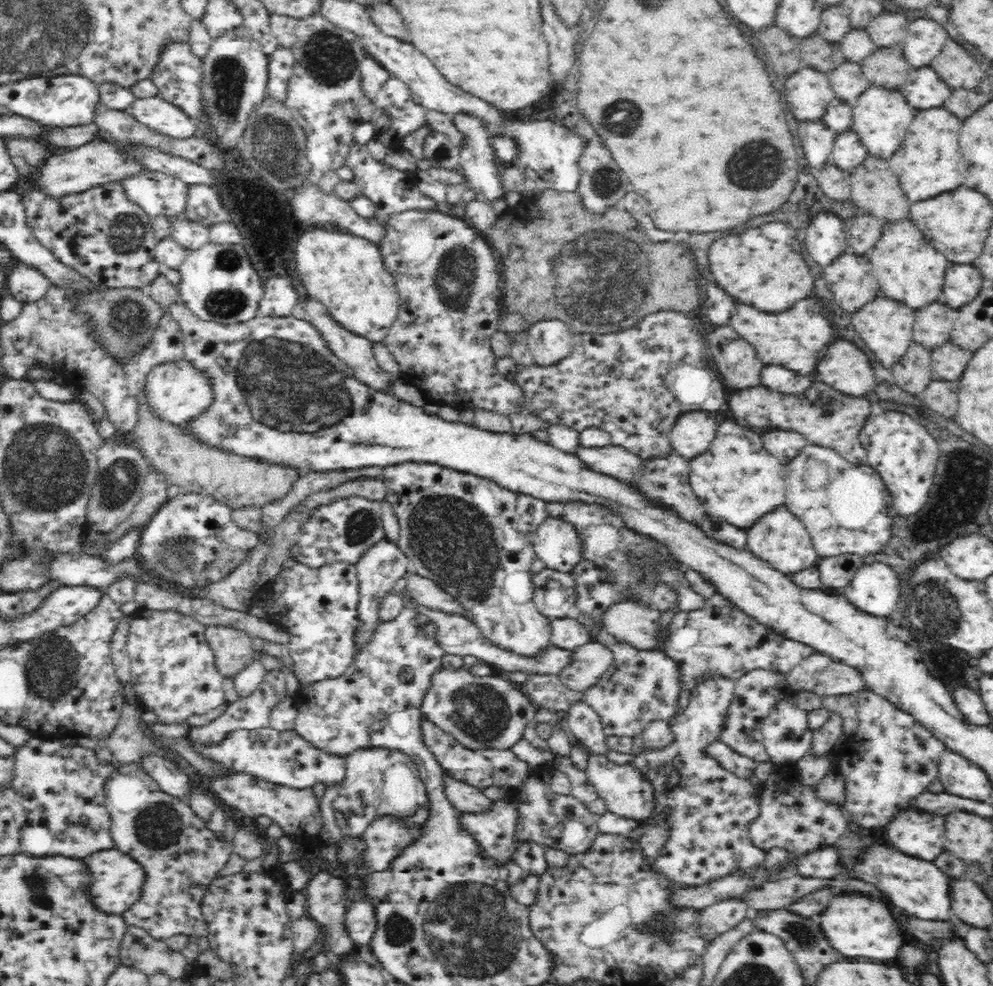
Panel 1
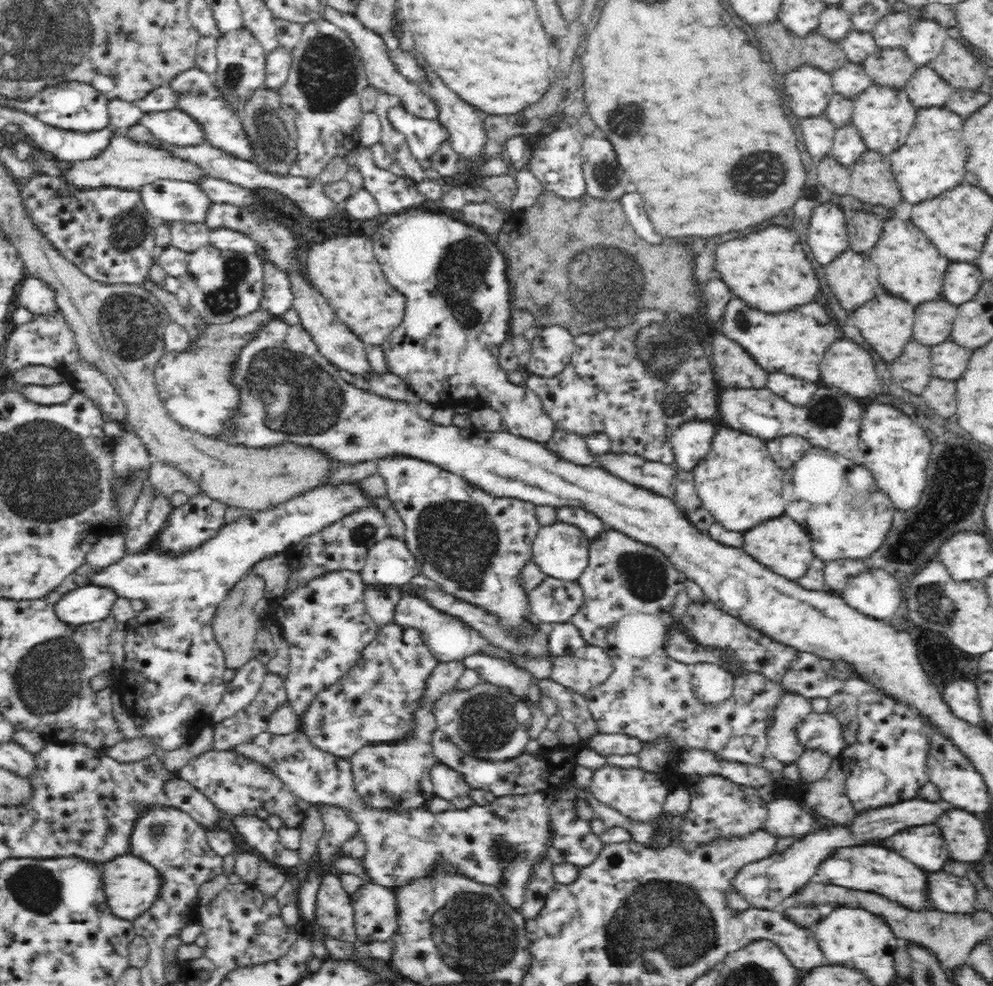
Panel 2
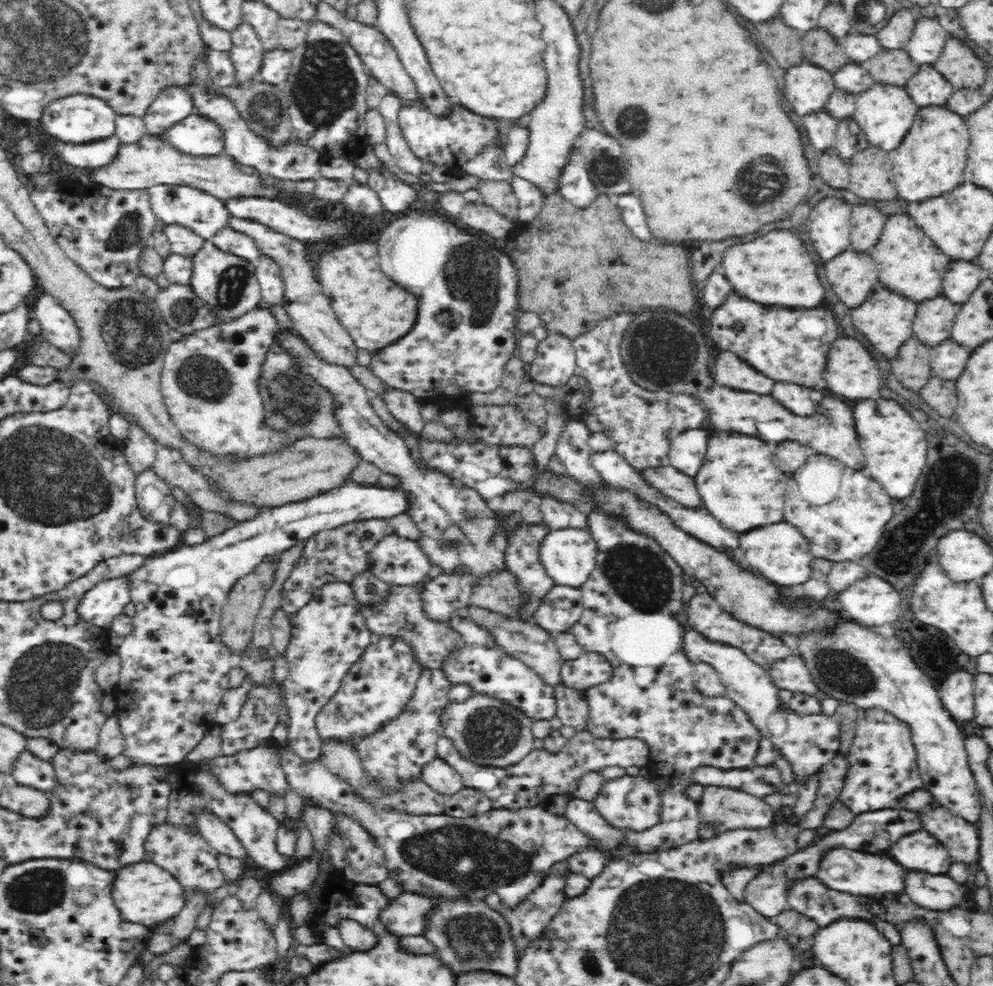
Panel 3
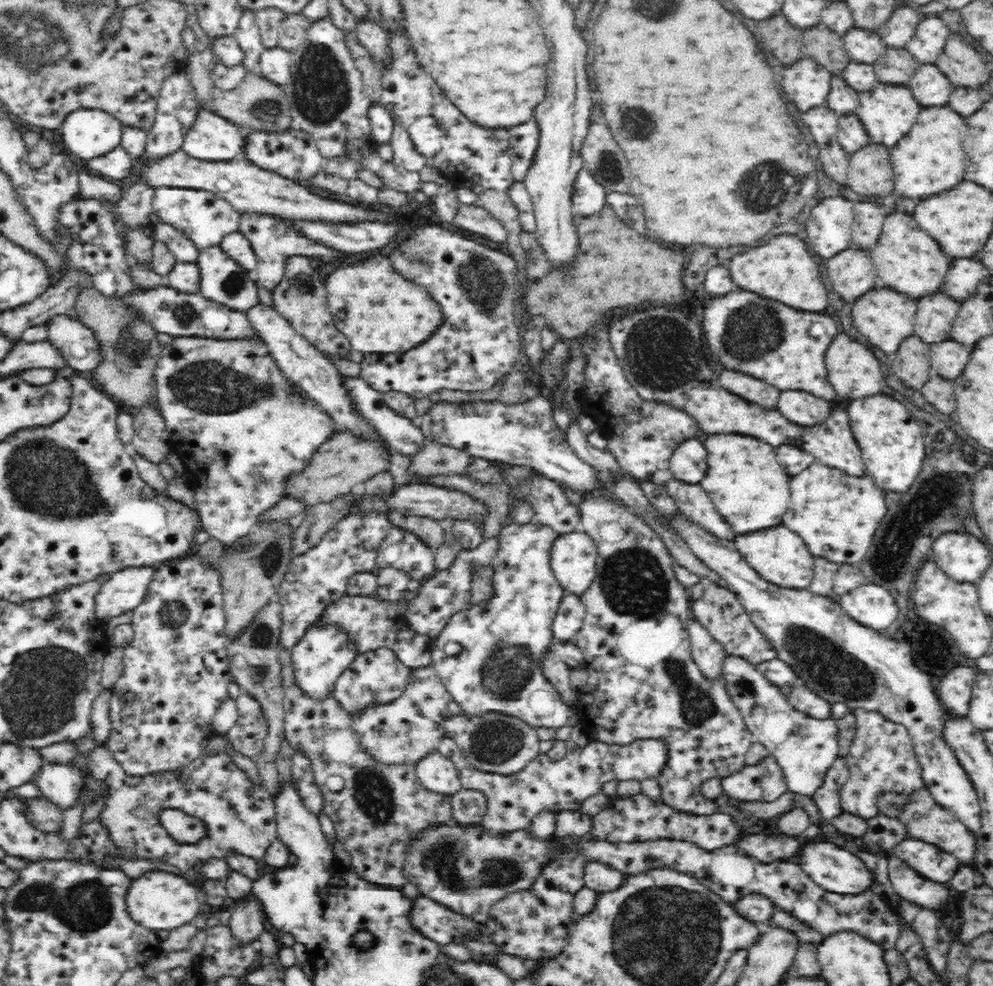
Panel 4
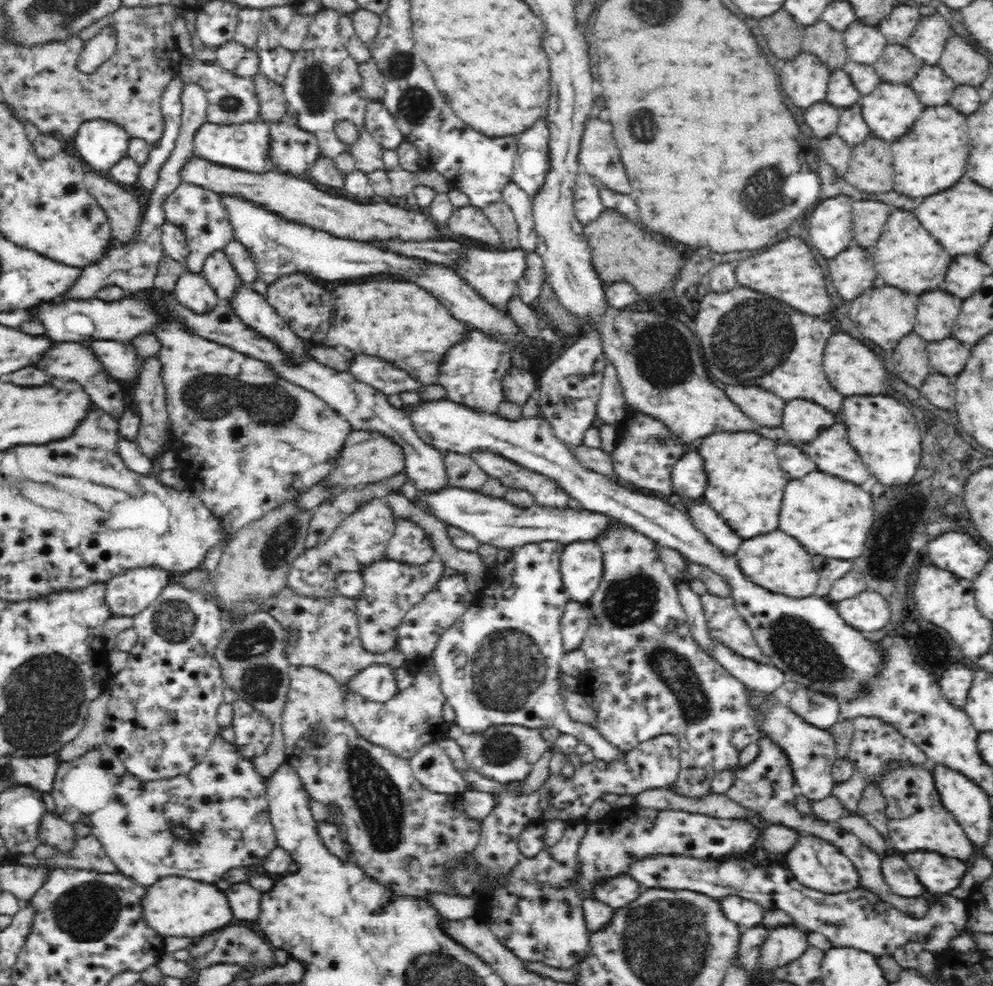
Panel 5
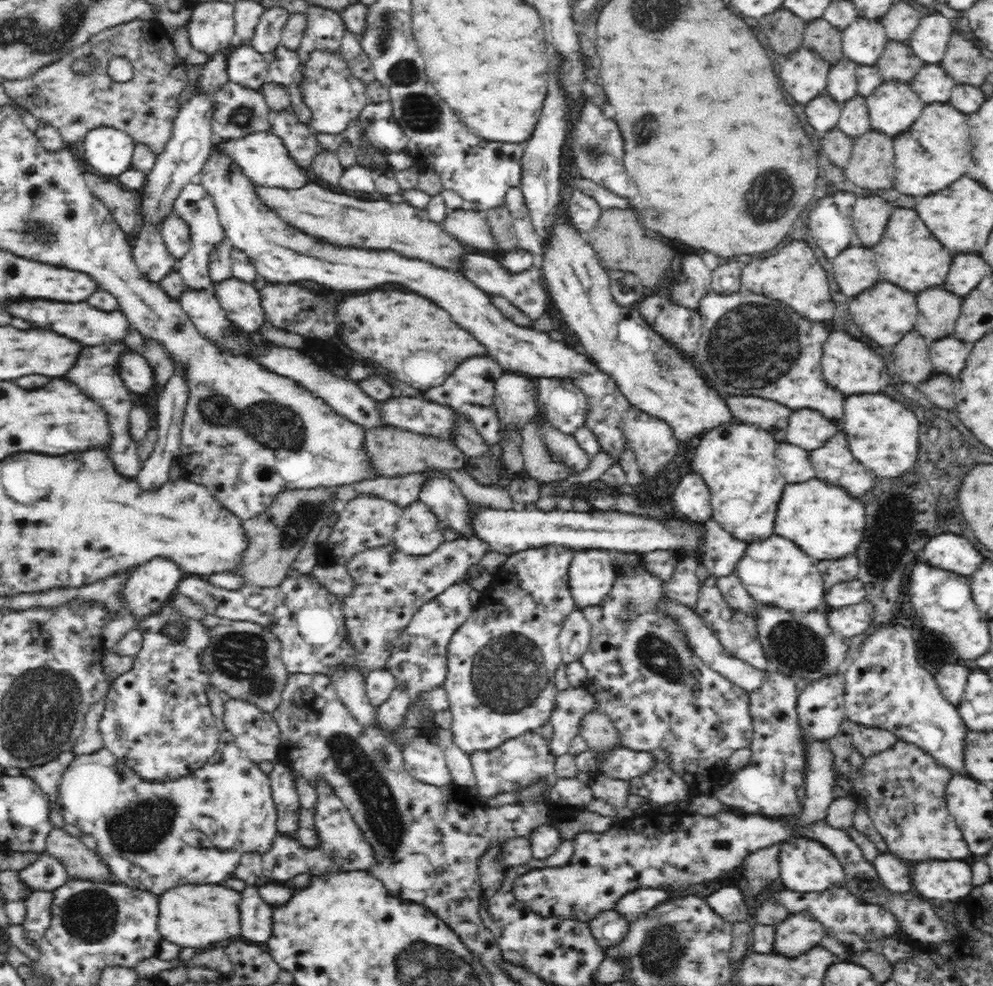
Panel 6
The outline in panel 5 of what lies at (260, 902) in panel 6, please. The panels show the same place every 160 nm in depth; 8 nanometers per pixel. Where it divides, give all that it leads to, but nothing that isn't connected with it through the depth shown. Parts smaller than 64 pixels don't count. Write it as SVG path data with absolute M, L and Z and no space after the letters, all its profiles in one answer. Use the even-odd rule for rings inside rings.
M246 881L235 882L222 891L228 899L234 919L257 928L261 892Z

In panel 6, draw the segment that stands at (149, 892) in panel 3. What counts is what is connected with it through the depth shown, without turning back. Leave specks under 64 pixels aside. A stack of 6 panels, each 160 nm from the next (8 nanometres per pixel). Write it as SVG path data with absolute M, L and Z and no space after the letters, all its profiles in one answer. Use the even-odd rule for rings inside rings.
M179 884L158 895L158 931L179 948L204 950L241 939L238 924L238 892L220 884Z

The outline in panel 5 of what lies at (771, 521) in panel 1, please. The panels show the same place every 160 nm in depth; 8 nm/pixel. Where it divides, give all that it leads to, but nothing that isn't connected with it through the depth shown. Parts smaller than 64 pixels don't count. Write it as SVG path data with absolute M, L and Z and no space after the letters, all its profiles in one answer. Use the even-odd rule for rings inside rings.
M780 530L743 539L735 556L738 558L740 569L754 583L772 592L784 593L793 597L810 596L815 591L819 581L812 558L804 550L804 546Z

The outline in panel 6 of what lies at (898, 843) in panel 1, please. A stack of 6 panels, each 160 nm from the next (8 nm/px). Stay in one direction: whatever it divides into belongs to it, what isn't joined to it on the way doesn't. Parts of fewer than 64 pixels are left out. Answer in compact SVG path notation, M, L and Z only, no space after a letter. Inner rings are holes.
M922 860L914 864L914 888L933 902L959 902L974 888L970 864L962 860Z

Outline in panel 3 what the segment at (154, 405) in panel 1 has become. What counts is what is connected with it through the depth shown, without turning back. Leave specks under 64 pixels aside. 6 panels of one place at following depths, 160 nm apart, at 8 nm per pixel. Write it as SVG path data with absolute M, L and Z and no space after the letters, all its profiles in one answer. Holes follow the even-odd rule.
M256 307L234 320L195 330L184 335L182 340L169 344L161 366L161 394L169 416L184 439L215 455L235 454L243 458L276 452L287 445L284 444L284 435L274 434L264 425L264 407L256 382L264 353L272 348L273 338L280 330L270 309Z

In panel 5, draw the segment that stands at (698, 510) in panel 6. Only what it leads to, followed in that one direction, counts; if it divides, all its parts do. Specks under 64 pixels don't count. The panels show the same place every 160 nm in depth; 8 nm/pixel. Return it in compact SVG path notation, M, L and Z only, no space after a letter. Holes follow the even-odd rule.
M688 450L676 464L672 472L673 496L696 500L705 496L708 482L704 468L704 458L696 450Z

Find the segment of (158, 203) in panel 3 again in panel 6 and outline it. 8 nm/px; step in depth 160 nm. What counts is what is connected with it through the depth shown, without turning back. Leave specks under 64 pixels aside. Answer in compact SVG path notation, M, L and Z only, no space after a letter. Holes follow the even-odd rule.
M197 180L185 184L173 200L172 214L176 214L188 225L190 248L177 262L176 269L180 271L186 286L195 289L212 288L213 282L209 277L209 260L212 251L220 242L226 239L226 232L220 223L212 197Z

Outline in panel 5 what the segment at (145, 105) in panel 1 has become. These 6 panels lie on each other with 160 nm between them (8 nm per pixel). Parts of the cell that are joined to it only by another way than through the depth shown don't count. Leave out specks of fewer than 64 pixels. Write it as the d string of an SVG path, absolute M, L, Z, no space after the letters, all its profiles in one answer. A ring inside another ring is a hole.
M204 121L193 134L193 154L201 159L224 166L248 171L272 171L273 164L267 159L269 125L265 121L220 124Z

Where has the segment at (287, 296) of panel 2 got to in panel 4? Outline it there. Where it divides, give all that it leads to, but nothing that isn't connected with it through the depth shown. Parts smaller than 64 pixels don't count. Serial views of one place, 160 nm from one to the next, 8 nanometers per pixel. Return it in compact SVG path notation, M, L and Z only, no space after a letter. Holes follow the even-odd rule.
M242 213L242 224L240 232L244 234L252 243L252 248L258 259L257 267L254 269L253 277L260 288L273 292L281 284L285 273L285 258L290 255L314 256L314 258L324 258L326 262L334 262L338 258L346 258L344 254L338 254L326 246L320 246L306 237L296 233L291 226L282 224L273 218L273 215L264 213Z

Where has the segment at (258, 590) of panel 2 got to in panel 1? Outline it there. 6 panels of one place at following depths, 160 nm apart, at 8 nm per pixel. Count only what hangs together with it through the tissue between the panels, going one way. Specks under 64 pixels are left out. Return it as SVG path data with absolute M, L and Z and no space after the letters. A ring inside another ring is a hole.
M206 626L204 638L212 649L217 671L223 677L234 679L255 659L252 637L236 628Z

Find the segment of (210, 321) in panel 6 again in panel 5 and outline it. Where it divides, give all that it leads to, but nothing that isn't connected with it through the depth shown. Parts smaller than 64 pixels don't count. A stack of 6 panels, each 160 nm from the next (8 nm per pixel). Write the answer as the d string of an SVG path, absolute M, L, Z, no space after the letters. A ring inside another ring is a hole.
M185 268L178 278L173 293L184 306L199 313L216 306L216 295L201 272L192 272Z

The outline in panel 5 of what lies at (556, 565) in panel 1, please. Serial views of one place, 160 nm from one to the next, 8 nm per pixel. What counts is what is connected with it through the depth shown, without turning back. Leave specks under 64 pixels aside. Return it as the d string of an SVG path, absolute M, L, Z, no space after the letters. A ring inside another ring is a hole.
M592 540L565 544L560 556L560 576L569 600L585 603L602 578L603 555Z

